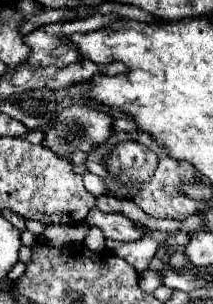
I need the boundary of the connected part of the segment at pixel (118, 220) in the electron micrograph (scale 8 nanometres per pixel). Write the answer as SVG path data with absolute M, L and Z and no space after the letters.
M94 208L88 214L86 224L100 228L102 234L104 234L104 238L110 238L110 240L132 242L132 240L140 238L140 232L134 228L134 222L128 220L122 214L104 214L98 208Z

